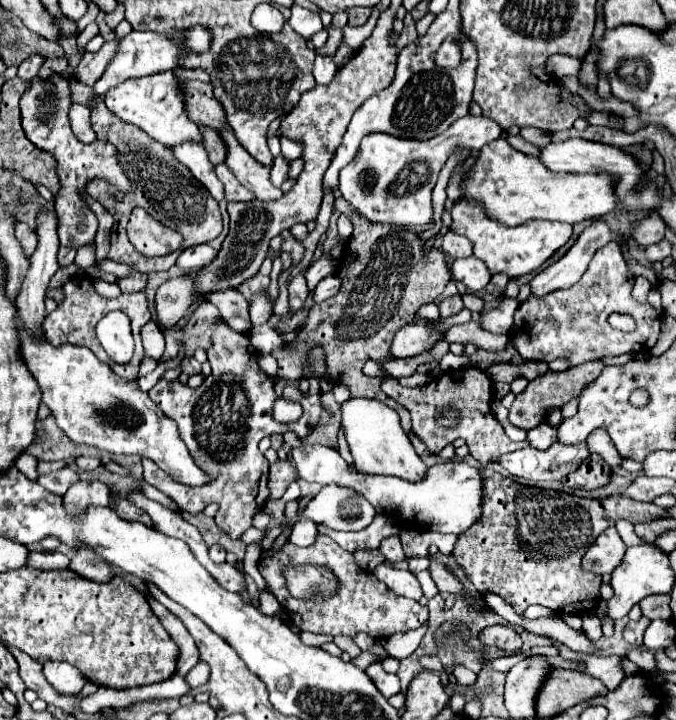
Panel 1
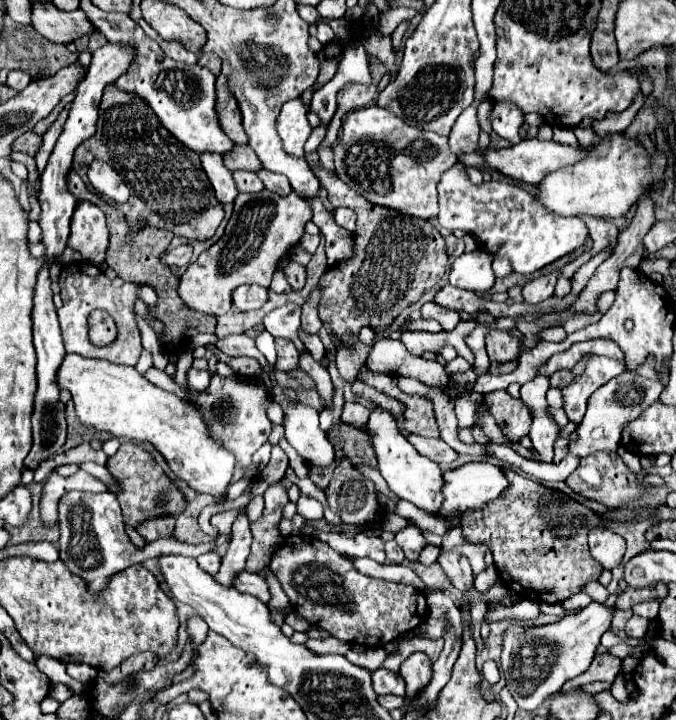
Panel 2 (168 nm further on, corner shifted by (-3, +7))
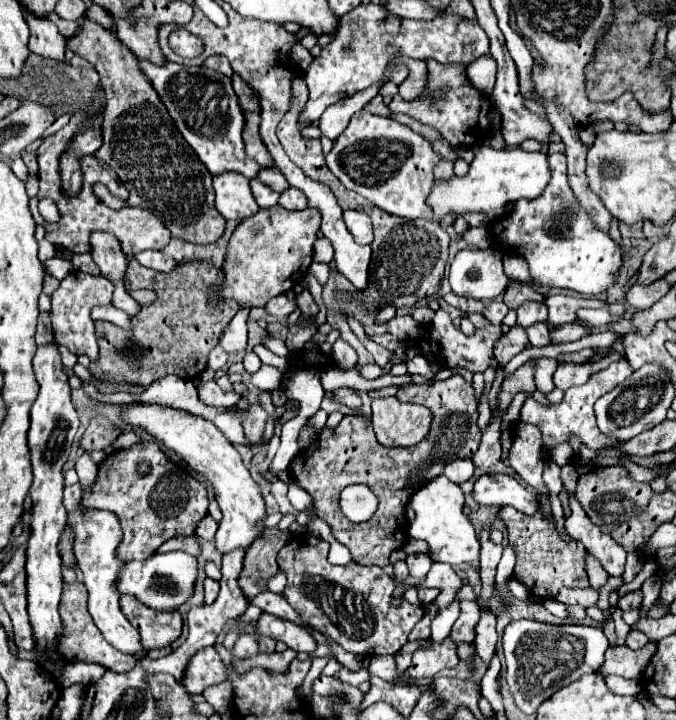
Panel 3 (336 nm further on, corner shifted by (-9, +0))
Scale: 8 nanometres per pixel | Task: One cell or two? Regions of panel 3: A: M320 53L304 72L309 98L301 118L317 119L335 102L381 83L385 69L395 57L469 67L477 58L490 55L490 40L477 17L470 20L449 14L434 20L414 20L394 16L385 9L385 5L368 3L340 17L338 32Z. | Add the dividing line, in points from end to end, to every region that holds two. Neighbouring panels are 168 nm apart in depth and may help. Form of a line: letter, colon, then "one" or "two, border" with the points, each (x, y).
A: one

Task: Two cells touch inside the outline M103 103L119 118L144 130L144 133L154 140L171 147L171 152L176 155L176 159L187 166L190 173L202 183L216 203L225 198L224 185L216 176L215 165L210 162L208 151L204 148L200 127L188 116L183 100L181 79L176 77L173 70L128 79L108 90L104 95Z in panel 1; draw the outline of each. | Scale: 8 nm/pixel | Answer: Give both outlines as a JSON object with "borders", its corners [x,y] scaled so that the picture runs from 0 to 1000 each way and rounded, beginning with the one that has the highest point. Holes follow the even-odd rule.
{"borders":[[[[256,97],[189,110],[176,119],[160,125],[154,132],[152,143],[167,158],[213,181],[214,186],[249,204],[280,197],[300,201],[296,176],[284,169],[274,149],[268,110],[260,107]]],[[[290,197],[274,199],[253,204],[253,211],[260,215],[272,231],[277,231],[281,240],[299,254],[303,264],[312,269],[314,275],[324,282],[333,275],[333,261],[318,242],[318,229],[309,222],[308,210],[302,201]]]]}

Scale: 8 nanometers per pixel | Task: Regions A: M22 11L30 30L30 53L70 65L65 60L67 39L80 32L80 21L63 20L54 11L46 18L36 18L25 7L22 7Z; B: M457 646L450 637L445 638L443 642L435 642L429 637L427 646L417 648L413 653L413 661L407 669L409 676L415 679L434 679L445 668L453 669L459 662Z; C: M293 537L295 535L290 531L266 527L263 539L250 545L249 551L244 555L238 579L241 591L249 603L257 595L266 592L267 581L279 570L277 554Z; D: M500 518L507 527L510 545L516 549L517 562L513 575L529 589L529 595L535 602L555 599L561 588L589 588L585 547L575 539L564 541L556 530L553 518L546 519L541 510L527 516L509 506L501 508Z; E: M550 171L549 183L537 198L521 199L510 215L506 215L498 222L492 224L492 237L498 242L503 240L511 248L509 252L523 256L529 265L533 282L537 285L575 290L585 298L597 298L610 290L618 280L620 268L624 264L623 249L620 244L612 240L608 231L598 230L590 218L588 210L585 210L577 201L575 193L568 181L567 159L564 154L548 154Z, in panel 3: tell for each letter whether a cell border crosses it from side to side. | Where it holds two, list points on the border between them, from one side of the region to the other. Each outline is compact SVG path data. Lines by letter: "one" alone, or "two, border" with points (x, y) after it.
A: two, border (45, 18), (57, 28), (66, 39)
B: one
C: one
D: one
E: one

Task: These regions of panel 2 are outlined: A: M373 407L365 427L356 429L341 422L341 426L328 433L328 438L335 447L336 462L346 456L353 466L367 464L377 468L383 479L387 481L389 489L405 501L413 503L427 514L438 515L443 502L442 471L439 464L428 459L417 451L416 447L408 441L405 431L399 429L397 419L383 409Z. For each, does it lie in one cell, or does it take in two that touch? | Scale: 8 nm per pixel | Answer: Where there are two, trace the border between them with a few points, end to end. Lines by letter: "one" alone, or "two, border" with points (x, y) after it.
A: two, border (361, 429), (367, 435), (376, 467)

